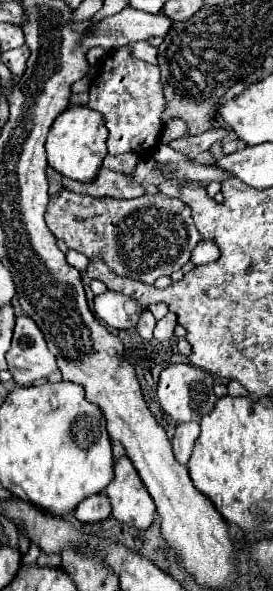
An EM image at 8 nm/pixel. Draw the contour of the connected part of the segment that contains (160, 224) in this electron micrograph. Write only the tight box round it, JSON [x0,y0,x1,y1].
[46,190,202,286]

